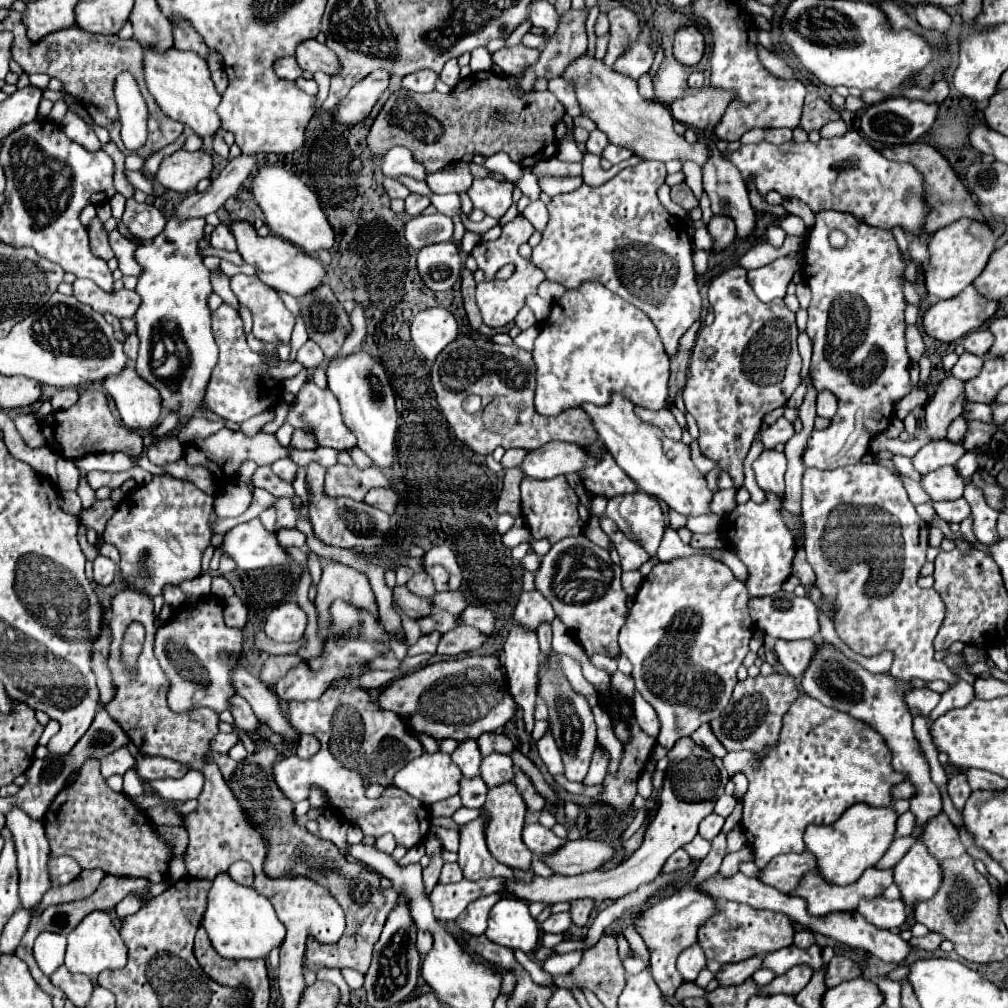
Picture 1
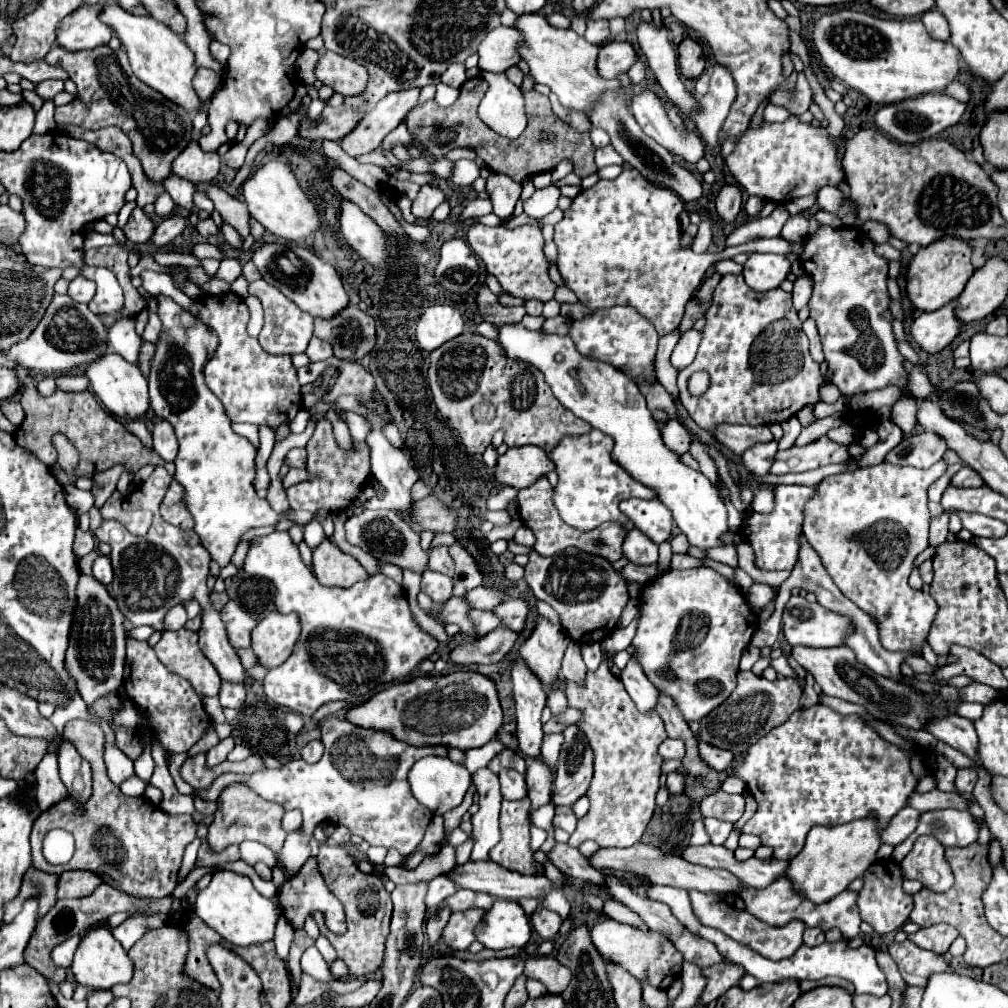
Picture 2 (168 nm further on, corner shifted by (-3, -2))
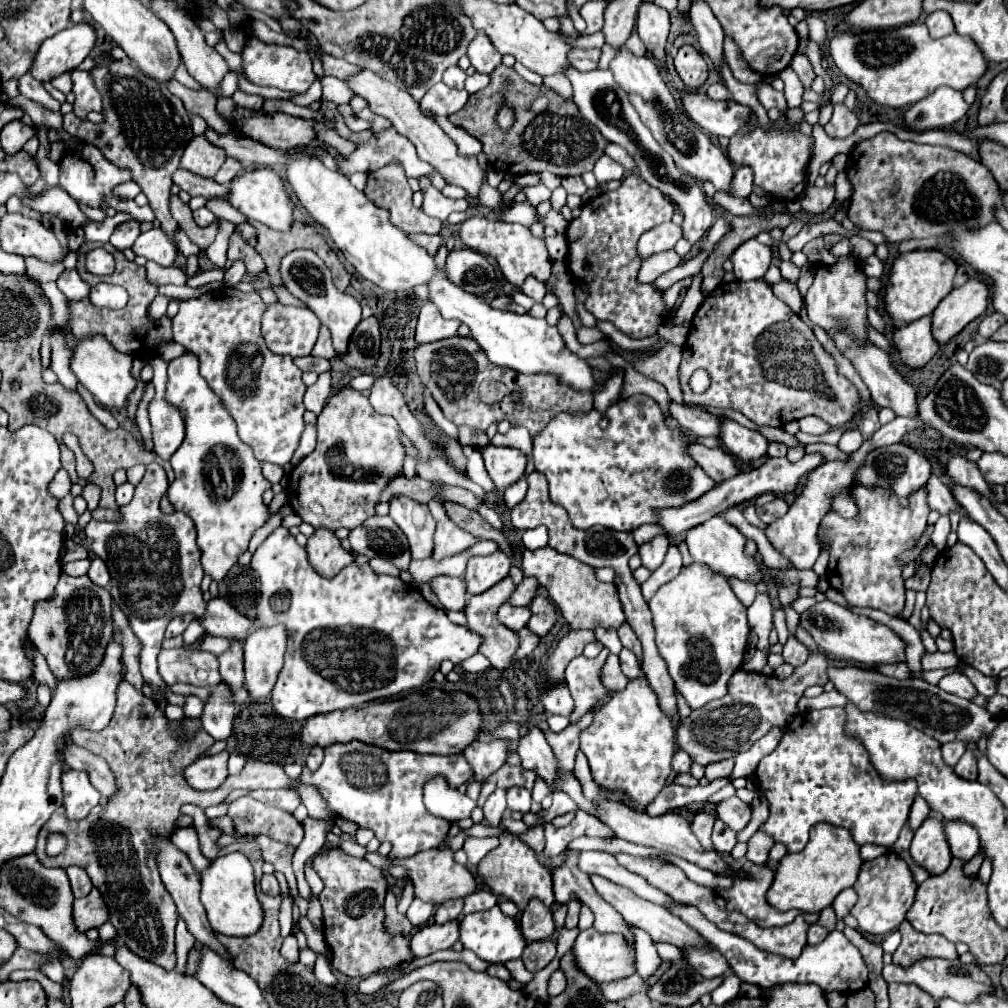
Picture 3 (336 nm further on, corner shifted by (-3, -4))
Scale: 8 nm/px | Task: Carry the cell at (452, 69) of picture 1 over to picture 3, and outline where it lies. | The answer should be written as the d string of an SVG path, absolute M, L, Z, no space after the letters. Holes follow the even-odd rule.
M451 66L443 74L443 82L447 86L451 86L451 88L463 88L465 86L465 78L467 78L467 74L459 66Z

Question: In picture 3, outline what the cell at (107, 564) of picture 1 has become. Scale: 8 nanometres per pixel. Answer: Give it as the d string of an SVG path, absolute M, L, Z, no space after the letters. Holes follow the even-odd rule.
M93 558L93 560L91 560L91 568L89 568L87 576L89 576L95 584L99 584L99 586L103 586L103 588L109 586L109 572L107 572L107 566L105 566L103 560L99 560L99 558Z

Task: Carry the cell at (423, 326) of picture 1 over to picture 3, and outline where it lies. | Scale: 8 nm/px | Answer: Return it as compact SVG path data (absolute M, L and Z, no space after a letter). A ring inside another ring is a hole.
M425 302L419 310L417 316L417 328L415 328L415 342L417 344L427 344L427 342L437 342L443 338L451 338L457 334L459 320L445 320L435 308L435 304Z

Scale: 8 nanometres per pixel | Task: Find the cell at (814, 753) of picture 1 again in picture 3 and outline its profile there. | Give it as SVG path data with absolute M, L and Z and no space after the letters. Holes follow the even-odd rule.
M823 708L797 714L787 724L779 746L759 762L757 778L759 790L769 800L771 810L769 820L761 826L761 830L771 834L777 842L785 844L789 852L799 852L805 848L809 828L819 822L849 830L855 844L859 846L867 842L877 846L891 846L899 838L917 794L917 782L885 782L875 776L875 768L871 768L867 752L863 752L855 740L847 740L847 736L843 736L843 708Z

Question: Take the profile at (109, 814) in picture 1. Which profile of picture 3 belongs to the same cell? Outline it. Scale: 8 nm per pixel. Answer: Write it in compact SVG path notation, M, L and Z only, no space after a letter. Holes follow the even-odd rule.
M123 680L117 692L115 714L107 730L71 732L71 740L77 746L103 756L107 764L111 764L111 770L117 776L119 792L103 806L97 818L71 822L65 820L63 806L57 808L41 828L35 848L41 864L45 866L83 866L109 908L109 920L117 928L117 938L129 950L165 970L175 968L175 926L179 914L175 912L175 904L159 880L151 840L155 834L169 838L169 834L175 830L175 820L179 818L179 808L183 804L195 804L205 810L209 806L221 804L235 788L285 788L299 792L299 798L307 806L311 818L333 818L321 794L313 786L289 778L279 764L249 760L241 774L229 776L227 782L223 782L215 792L195 792L193 788L187 788L187 784L183 784L183 768L193 764L193 760L199 758L213 744L213 740L203 728L197 730L191 738L183 740L183 730L183 722L173 730L159 704ZM53 832L63 834L67 838L67 846L61 854L47 856L45 844L47 836Z

